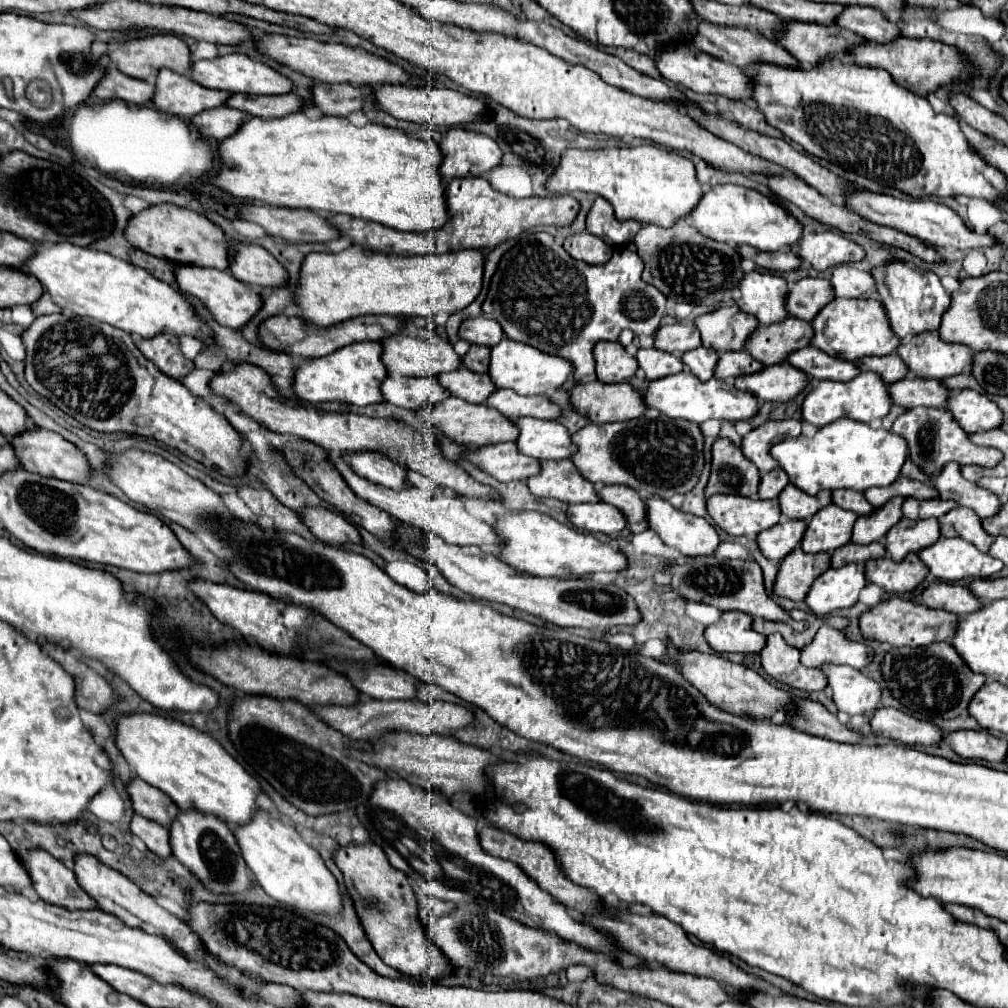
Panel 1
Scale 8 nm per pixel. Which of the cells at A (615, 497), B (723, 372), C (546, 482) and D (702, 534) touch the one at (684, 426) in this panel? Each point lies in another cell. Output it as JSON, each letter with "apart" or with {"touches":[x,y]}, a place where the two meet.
{"A":{"touches":[623,484]},"B":"apart","C":{"touches":[581,474]},"D":{"touches":[656,497]}}

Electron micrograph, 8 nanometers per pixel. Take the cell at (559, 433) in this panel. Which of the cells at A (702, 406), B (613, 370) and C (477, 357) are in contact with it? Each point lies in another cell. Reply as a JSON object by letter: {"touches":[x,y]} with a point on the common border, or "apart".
{"A":"apart","B":"apart","C":"apart"}

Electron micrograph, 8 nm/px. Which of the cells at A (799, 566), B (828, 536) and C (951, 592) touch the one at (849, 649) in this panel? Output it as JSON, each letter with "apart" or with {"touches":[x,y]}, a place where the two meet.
{"A":"apart","B":"apart","C":"apart"}

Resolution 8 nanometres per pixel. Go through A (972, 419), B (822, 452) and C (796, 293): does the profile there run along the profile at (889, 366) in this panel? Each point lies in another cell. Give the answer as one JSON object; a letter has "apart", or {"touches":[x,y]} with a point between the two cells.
{"A":"apart","B":"apart","C":"apart"}

